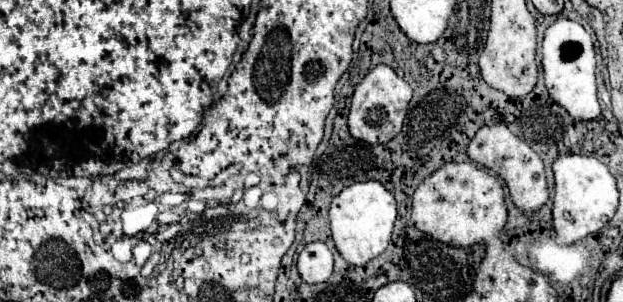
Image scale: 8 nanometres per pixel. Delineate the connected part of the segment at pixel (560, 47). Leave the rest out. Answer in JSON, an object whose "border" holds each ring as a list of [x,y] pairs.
{"border":[[[559,18],[545,32],[543,46],[543,76],[545,86],[551,98],[563,106],[573,120],[589,122],[601,120],[601,106],[597,102],[597,86],[595,86],[595,46],[589,32],[579,24],[567,18]]]}

